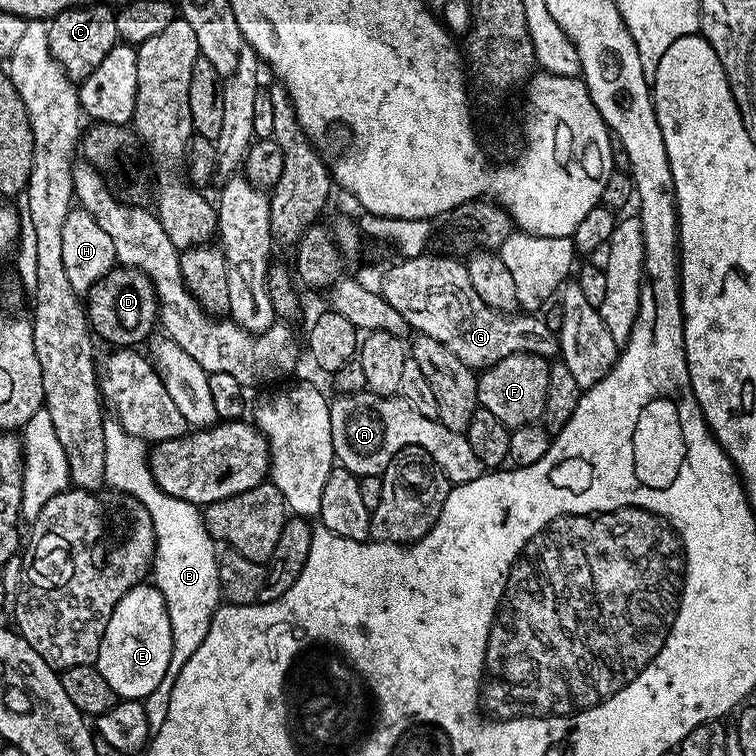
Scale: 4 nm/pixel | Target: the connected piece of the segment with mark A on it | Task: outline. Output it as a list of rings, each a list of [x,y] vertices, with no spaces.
[[[365,390],[354,394],[340,394],[335,398],[337,400],[333,399],[328,406],[334,460],[339,467],[350,470],[355,476],[380,476],[386,470],[389,462],[398,453],[405,450],[425,452],[442,470],[442,474],[448,479],[449,485],[452,486],[474,482],[474,478],[484,475],[485,466],[482,462],[478,462],[478,454],[474,454],[465,433],[450,430],[446,426],[442,426],[439,420],[431,420],[422,414],[418,414],[418,410],[414,410],[410,401],[401,398],[399,395],[379,396]]]

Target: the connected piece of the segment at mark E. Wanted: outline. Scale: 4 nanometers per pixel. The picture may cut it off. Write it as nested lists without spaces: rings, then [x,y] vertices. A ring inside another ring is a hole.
[[[151,583],[136,584],[114,606],[110,622],[106,622],[104,637],[95,662],[96,671],[106,678],[110,690],[120,700],[144,701],[162,682],[166,666],[170,666],[172,631],[170,614],[164,596]]]

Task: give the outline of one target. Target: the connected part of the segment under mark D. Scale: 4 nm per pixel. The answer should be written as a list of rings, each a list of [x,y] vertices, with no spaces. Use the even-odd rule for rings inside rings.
[[[117,266],[98,278],[86,294],[86,315],[89,329],[97,337],[116,348],[140,346],[153,335],[152,327],[158,324],[159,302],[151,278],[142,270]],[[149,335],[149,336],[148,336]],[[148,336],[148,337],[147,337]]]

